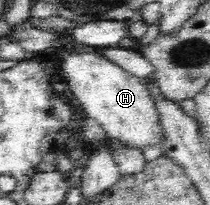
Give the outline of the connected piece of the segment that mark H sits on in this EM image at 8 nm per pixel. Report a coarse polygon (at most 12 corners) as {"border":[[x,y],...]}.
{"border":[[67,46],[59,69],[111,140],[161,145],[138,77],[97,49]]}

